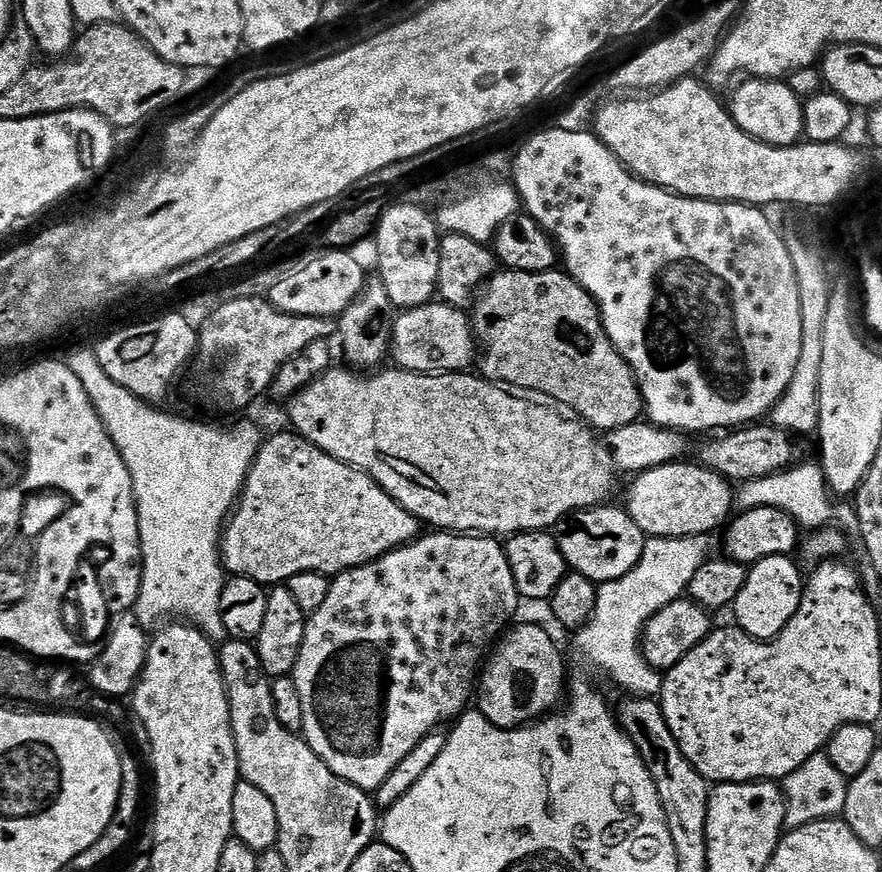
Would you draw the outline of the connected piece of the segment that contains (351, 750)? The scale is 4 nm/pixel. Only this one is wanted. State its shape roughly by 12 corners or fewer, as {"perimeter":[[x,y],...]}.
{"perimeter":[[432,530],[335,577],[303,739],[369,794],[469,707],[516,591]]}

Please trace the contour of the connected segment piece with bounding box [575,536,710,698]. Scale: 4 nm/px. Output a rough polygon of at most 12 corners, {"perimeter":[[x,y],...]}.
{"perimeter":[[708,536],[645,539],[599,585],[580,652],[628,694],[660,695],[644,626],[687,593]]}

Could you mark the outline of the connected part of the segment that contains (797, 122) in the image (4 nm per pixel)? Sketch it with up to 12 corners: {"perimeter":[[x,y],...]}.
{"perimeter":[[745,79],[730,111],[755,140],[801,143],[804,101],[783,79]]}

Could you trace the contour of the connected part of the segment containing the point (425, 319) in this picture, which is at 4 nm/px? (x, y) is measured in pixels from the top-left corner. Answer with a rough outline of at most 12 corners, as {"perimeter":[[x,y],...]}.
{"perimeter":[[443,302],[401,311],[391,359],[405,372],[467,373],[471,319]]}

